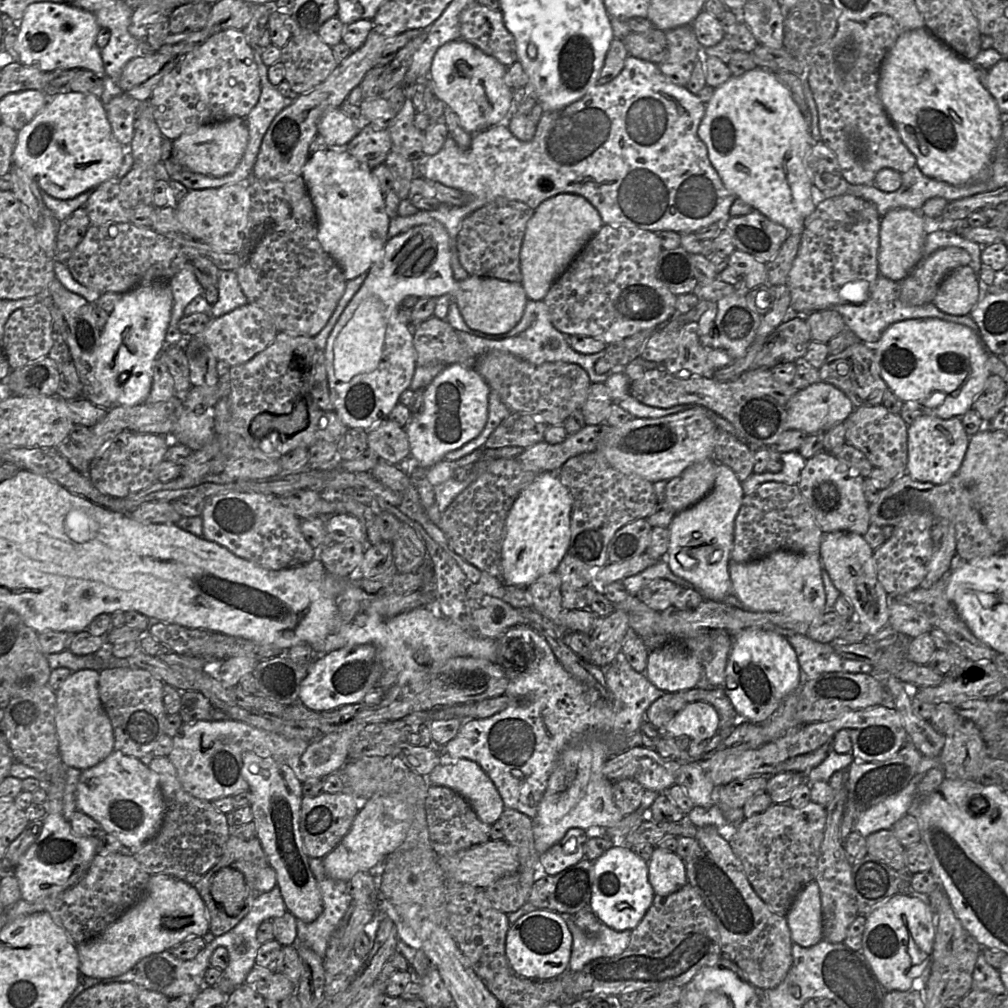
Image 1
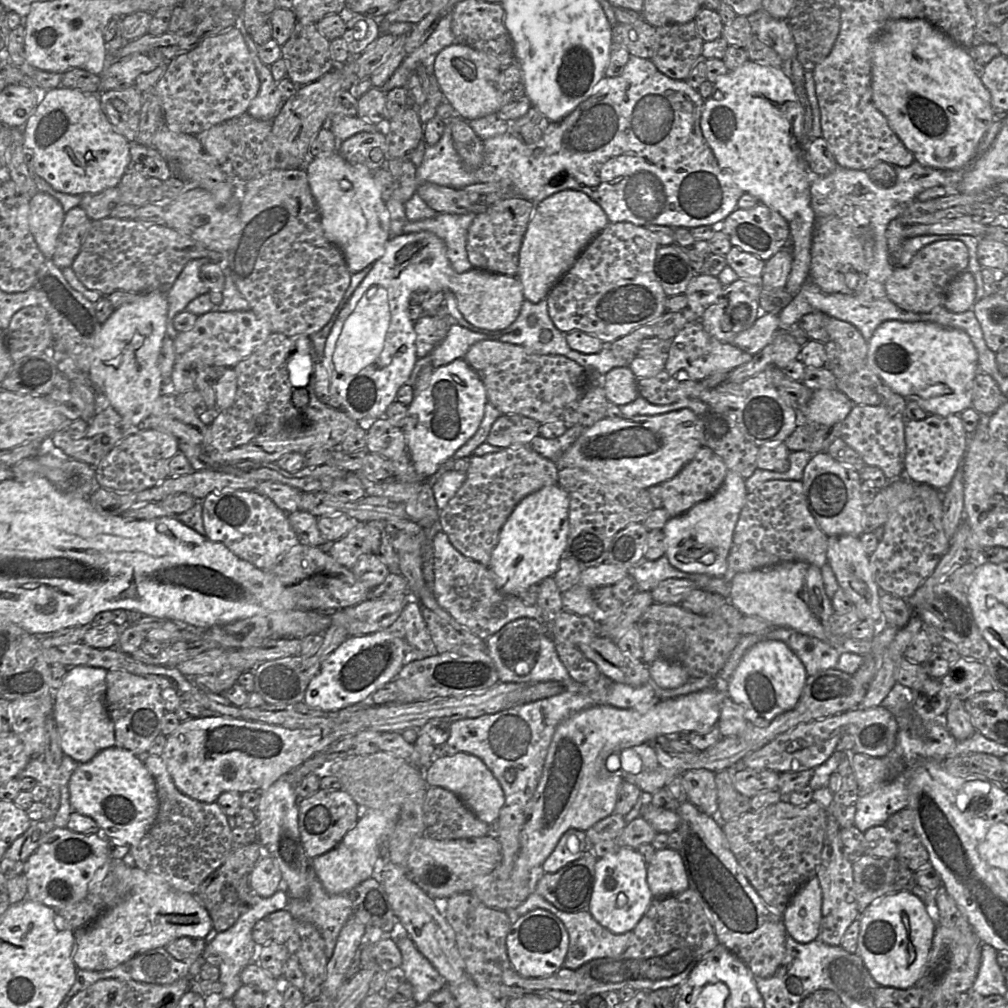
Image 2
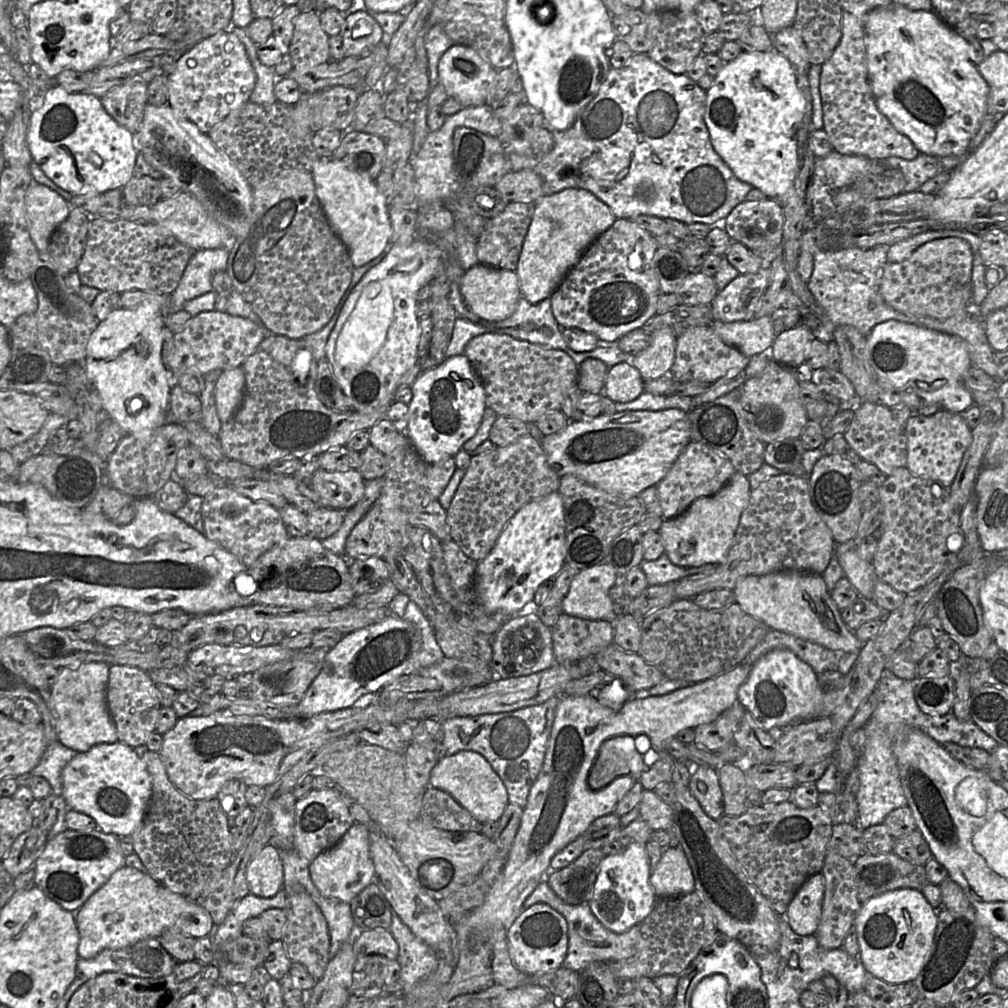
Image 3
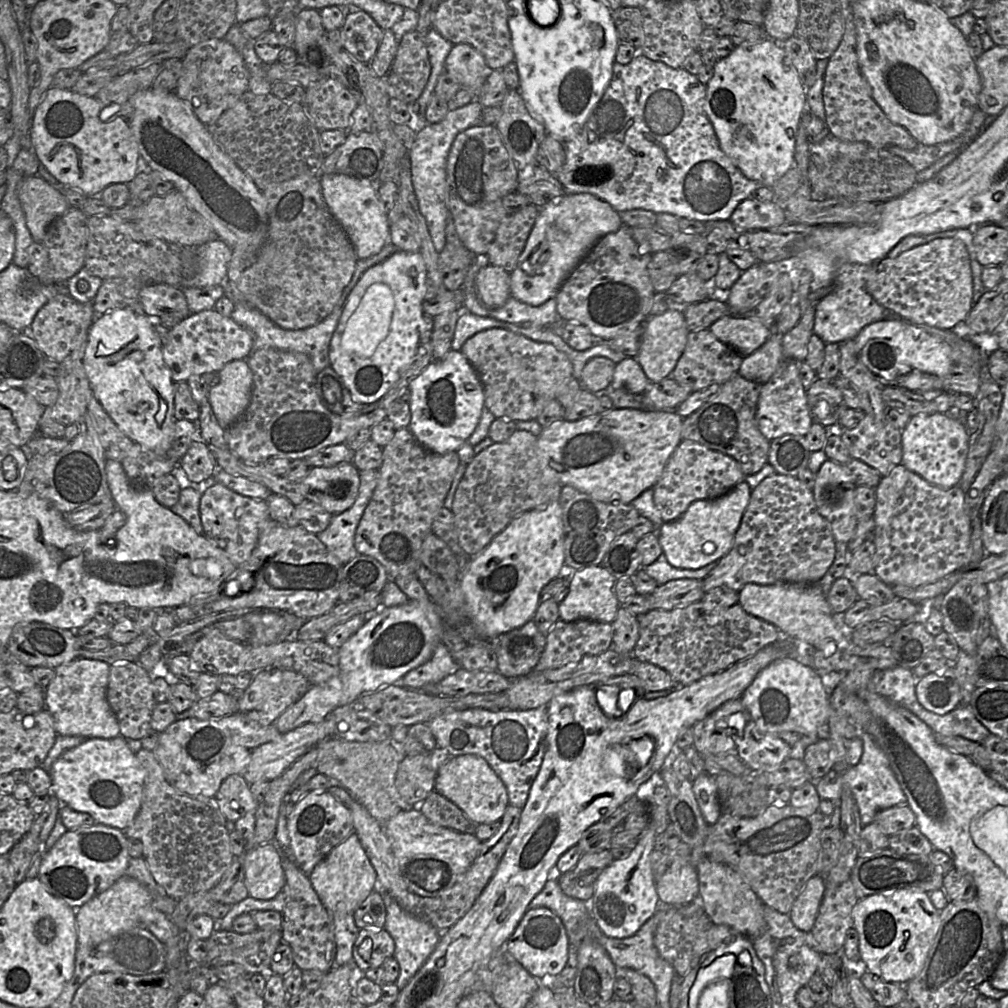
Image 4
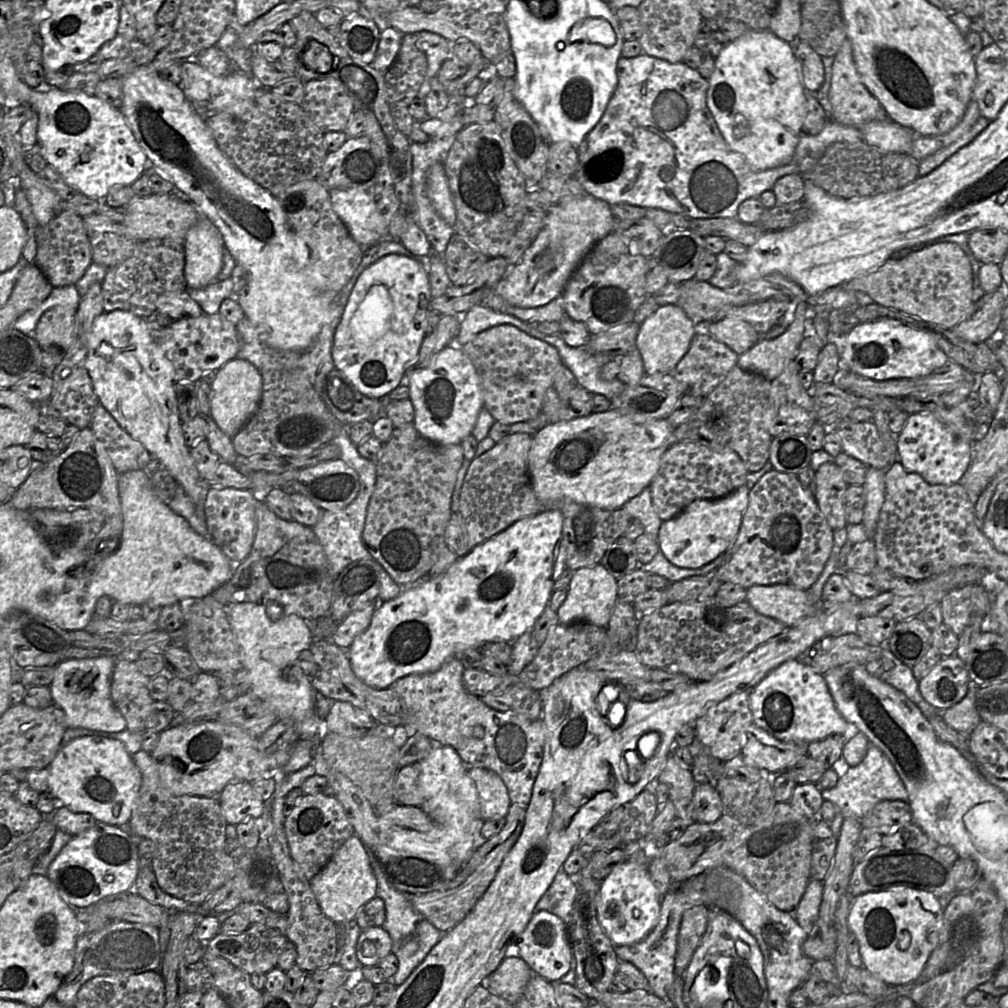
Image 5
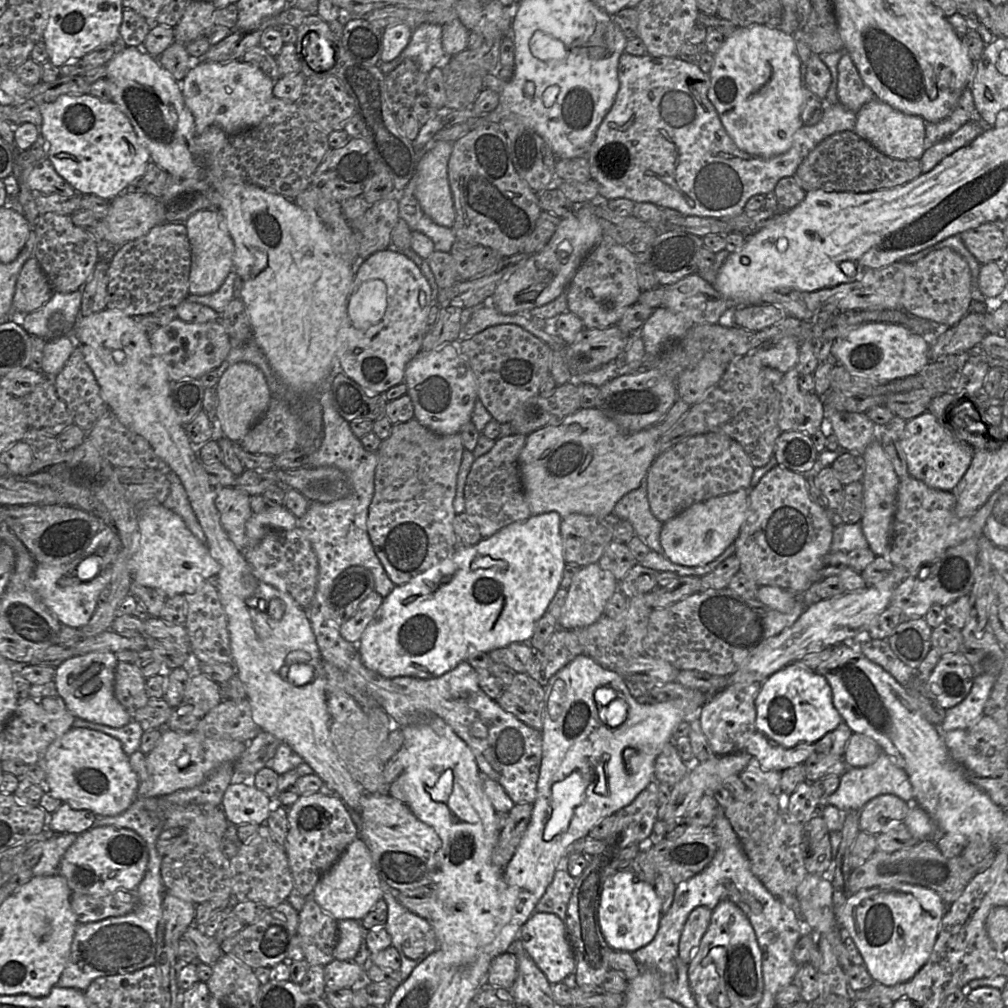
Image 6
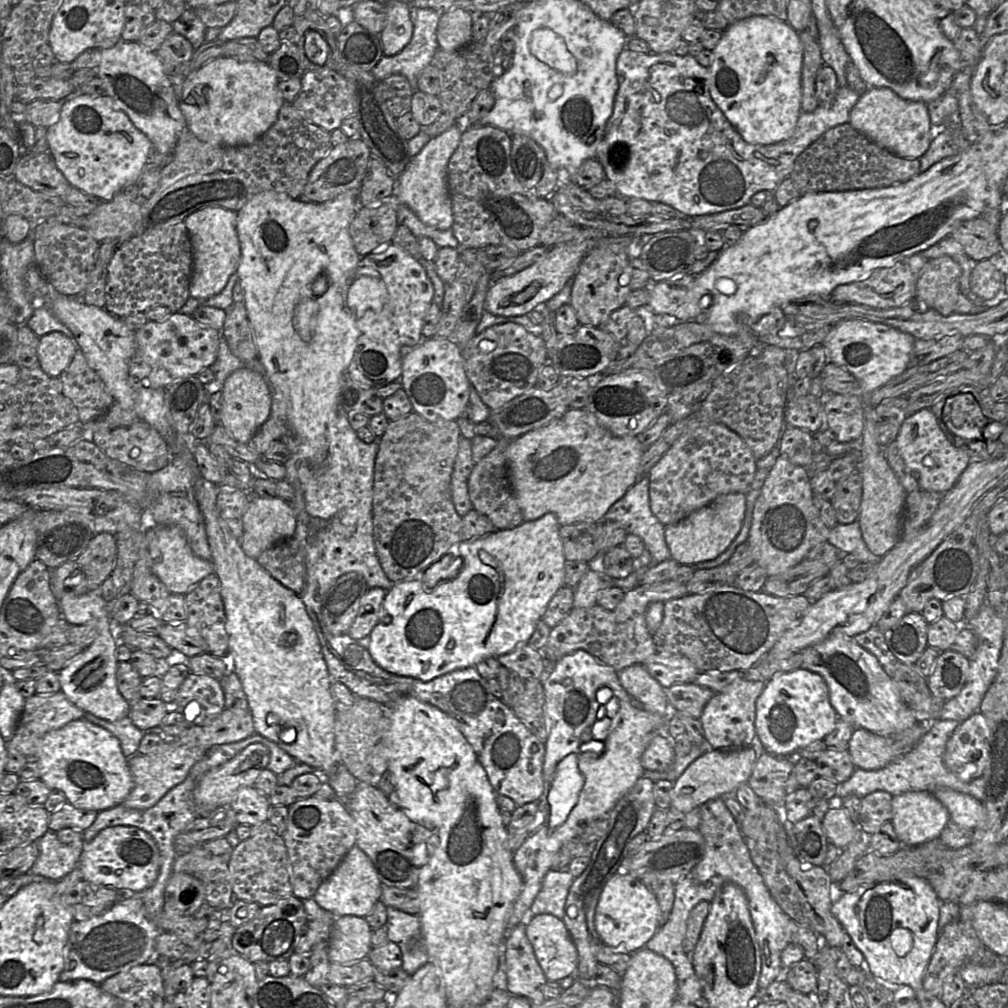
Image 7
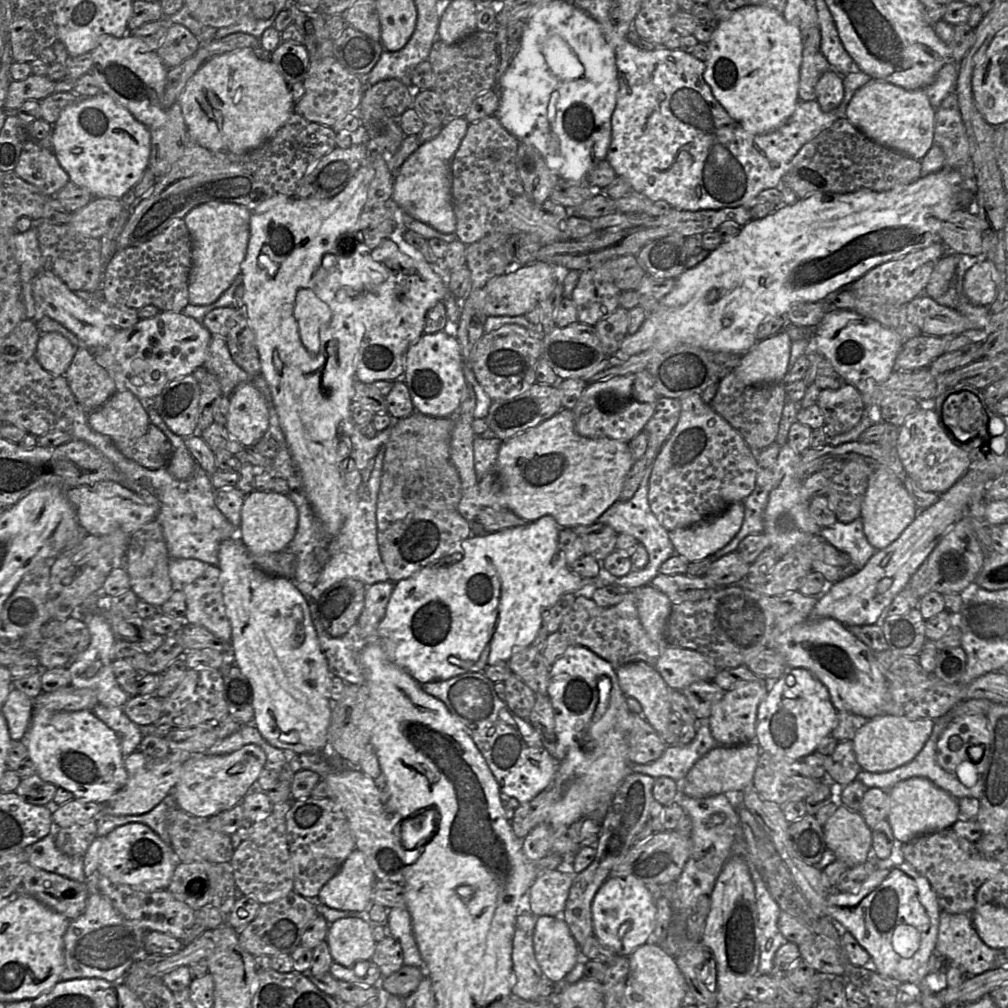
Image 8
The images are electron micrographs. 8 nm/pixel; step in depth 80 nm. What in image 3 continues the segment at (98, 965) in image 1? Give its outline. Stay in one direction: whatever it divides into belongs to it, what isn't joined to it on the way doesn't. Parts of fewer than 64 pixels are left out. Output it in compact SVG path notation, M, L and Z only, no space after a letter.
M133 867L117 869L99 889L74 913L79 933L78 957L92 959L104 949L121 949L147 938L158 938L165 929L177 929L194 938L207 937L213 920L210 914L186 896L172 892L155 881L147 872Z

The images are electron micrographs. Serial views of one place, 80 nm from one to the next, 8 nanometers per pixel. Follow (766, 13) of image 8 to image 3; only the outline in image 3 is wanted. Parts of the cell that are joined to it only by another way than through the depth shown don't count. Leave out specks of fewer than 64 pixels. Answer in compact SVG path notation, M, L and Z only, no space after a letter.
M775 49L743 51L735 60L724 63L706 92L704 122L714 150L739 180L780 202L793 186L798 171L797 136L806 102L797 86L796 73L792 63Z

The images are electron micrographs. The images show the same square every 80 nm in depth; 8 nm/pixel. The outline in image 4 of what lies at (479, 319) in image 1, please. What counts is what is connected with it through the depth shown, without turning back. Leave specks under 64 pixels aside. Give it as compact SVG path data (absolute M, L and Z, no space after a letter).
M484 261L476 274L475 286L478 297L491 309L502 307L511 297L510 273Z

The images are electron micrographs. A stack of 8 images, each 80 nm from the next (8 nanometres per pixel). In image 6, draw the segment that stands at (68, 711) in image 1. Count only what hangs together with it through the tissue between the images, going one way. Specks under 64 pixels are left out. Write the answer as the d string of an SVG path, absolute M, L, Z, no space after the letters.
M95 651L73 656L55 669L53 681L57 693L74 717L113 728L123 727L130 722L130 715L114 694L113 685L117 663L115 653Z

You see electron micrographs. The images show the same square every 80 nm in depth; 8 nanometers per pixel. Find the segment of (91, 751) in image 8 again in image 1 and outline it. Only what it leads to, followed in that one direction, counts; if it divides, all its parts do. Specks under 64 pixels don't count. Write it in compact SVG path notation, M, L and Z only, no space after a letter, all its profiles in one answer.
M113 750L104 760L82 770L76 788L77 810L97 821L134 854L162 825L165 801L158 775L138 758Z

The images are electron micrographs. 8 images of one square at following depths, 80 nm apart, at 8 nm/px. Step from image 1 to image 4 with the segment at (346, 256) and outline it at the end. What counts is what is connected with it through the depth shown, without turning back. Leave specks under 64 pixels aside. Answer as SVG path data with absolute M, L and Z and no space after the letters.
M321 174L319 177L325 202L354 246L358 260L381 251L390 242L388 212L378 198L380 180L360 182L344 174Z

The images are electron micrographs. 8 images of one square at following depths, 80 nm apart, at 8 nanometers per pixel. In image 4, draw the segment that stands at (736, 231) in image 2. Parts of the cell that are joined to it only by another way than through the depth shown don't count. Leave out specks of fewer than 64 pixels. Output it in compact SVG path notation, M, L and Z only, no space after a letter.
M746 199L737 206L729 220L736 228L744 231L769 230L786 223L783 203L776 200L759 202Z

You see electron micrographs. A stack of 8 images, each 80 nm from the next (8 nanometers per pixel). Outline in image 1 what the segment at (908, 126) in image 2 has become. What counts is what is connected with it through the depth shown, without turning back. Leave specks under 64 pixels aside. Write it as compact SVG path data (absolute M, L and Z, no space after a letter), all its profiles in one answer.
M924 27L899 36L880 68L878 93L881 103L903 144L915 157L916 166L927 177L956 186L985 179L1002 132L1001 111L988 90L979 82L976 67Z

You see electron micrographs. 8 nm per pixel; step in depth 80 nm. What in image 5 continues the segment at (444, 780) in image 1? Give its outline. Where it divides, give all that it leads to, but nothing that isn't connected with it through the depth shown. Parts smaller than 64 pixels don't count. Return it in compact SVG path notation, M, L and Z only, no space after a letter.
M469 767L468 772L476 785L481 819L488 821L506 818L511 800L501 777L486 768Z

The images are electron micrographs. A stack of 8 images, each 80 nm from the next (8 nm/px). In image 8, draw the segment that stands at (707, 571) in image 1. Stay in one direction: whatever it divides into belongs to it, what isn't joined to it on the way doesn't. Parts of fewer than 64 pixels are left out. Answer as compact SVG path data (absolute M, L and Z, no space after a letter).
M743 502L692 525L669 531L675 553L689 562L707 558L725 547L740 531L745 516Z

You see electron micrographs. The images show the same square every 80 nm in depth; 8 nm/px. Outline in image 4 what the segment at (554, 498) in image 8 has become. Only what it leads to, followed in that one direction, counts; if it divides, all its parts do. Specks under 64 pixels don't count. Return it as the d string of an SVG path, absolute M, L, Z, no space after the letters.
M617 409L599 413L592 417L582 418L577 421L562 420L542 430L537 437L538 458L545 484L570 485L577 490L590 495L592 498L605 503L629 504L648 488L652 488L663 473L665 465L682 440L683 418L674 411L648 411L639 409Z

